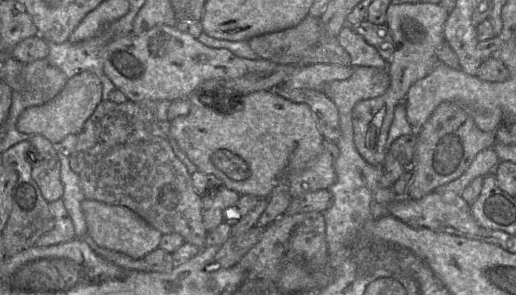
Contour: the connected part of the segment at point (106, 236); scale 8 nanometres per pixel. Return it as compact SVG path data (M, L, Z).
M86 198L83 200L81 208L87 234L97 245L133 259L144 259L149 253L159 248L163 234L129 208Z

